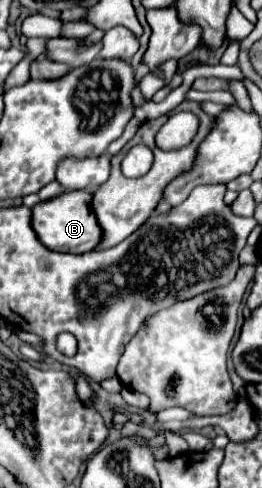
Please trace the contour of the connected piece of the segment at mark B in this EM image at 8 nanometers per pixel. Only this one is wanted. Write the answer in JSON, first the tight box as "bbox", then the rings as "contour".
{"bbox":[32,191,102,253],"contour":[[[68,191],[52,201],[40,203],[32,209],[32,221],[36,235],[48,249],[52,251],[66,251],[66,253],[88,253],[100,245],[102,229],[98,219],[90,207],[92,195],[88,191]]]}

